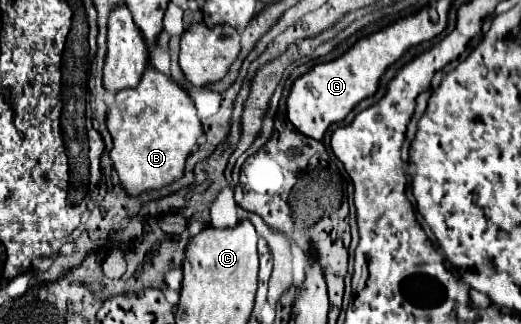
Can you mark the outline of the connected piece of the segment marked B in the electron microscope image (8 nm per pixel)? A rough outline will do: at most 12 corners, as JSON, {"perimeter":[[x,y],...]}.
{"perimeter":[[156,68],[106,116],[130,196],[184,176],[202,124]]}

